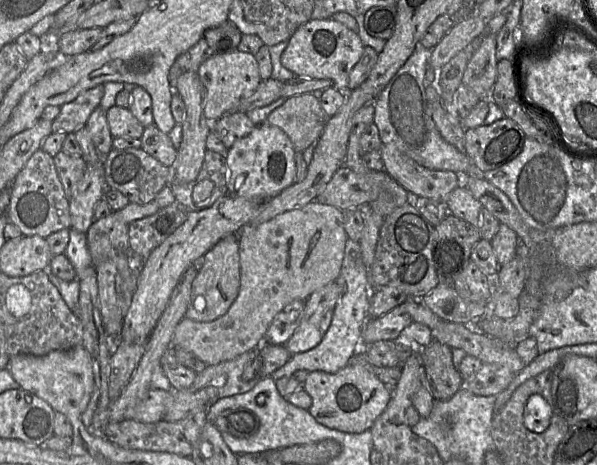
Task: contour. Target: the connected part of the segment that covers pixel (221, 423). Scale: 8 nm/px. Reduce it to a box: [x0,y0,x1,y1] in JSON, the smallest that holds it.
[215,408,259,440]

